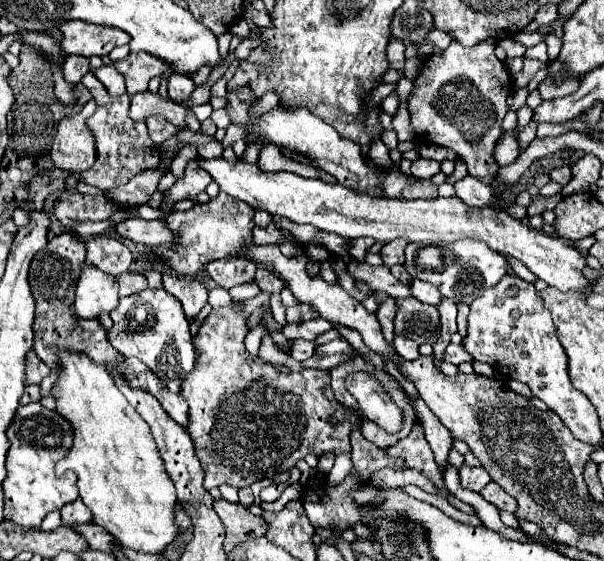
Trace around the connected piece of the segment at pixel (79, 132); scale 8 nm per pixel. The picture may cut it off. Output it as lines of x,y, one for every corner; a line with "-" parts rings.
90,99
84,109
76,115
64,117
58,125
50,157
58,169
70,173
82,173
90,169
96,161
94,137
86,127
86,119
96,111
96,101

